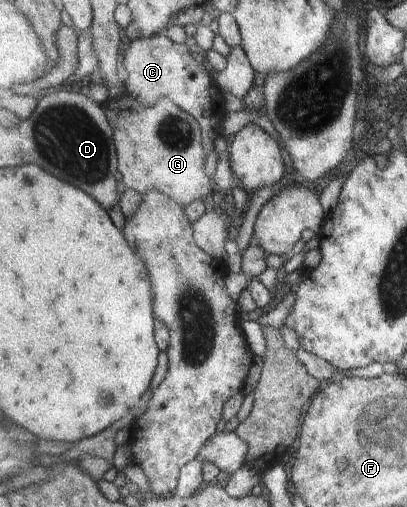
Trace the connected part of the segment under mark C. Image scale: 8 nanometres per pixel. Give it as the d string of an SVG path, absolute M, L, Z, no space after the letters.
M168 35L128 41L124 57L129 76L126 80L128 91L142 98L145 104L153 106L163 97L172 98L182 109L188 110L202 126L205 148L208 153L214 149L216 139L222 135L222 125L227 116L227 99L211 72L192 57L186 44L176 43Z

